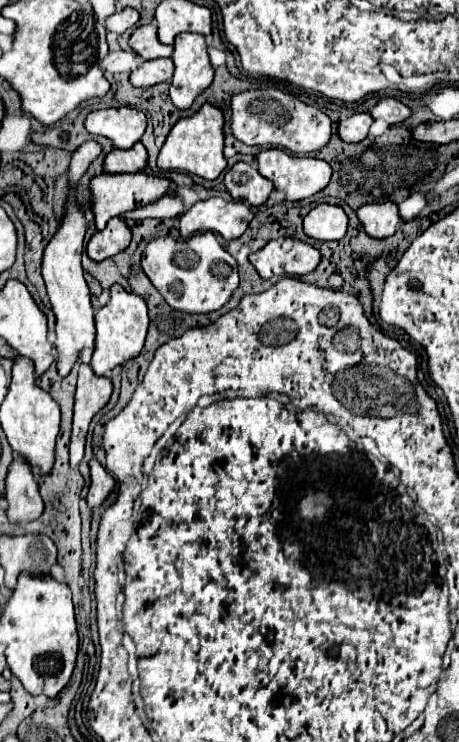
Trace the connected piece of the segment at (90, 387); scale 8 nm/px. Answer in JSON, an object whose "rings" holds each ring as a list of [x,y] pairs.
{"rings":[[[81,364],[79,382],[75,394],[75,414],[73,414],[73,434],[71,434],[71,466],[79,466],[85,454],[87,428],[93,416],[109,402],[113,392],[113,382],[105,376],[97,376],[89,364]]]}

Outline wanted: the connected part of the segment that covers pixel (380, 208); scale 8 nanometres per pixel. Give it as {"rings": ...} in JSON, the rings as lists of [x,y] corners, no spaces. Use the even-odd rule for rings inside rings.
{"rings":[[[383,202],[383,204],[365,204],[357,210],[357,216],[361,224],[365,226],[365,232],[373,238],[387,238],[395,234],[401,216],[395,202]]]}

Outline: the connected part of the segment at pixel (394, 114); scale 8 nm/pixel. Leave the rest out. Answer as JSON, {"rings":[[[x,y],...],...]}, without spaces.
{"rings":[[[383,98],[369,112],[371,112],[373,118],[383,118],[389,124],[401,124],[401,122],[405,122],[413,114],[413,110],[409,106],[405,106],[403,102],[395,100],[395,98]]]}

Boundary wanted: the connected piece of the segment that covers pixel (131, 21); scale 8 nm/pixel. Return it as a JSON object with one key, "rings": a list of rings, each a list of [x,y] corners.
{"rings":[[[123,8],[121,12],[115,12],[113,16],[107,18],[105,26],[107,30],[115,32],[115,34],[123,34],[127,28],[133,28],[139,22],[139,12],[135,8]]]}

